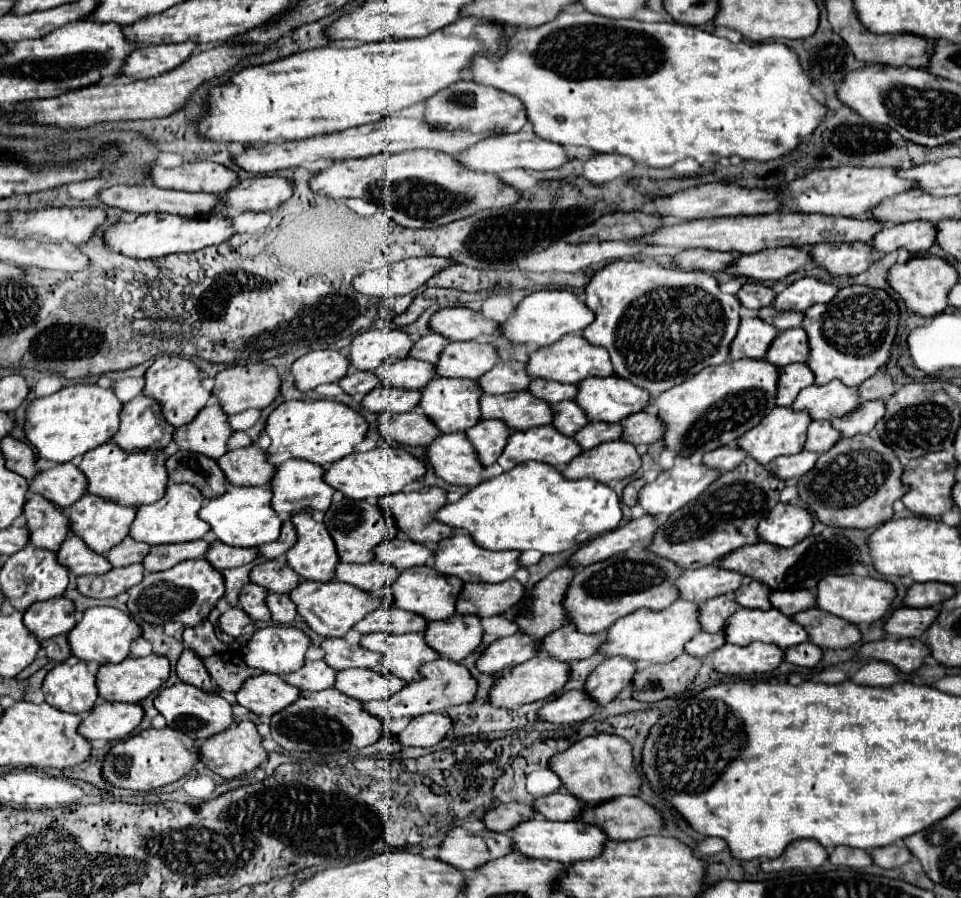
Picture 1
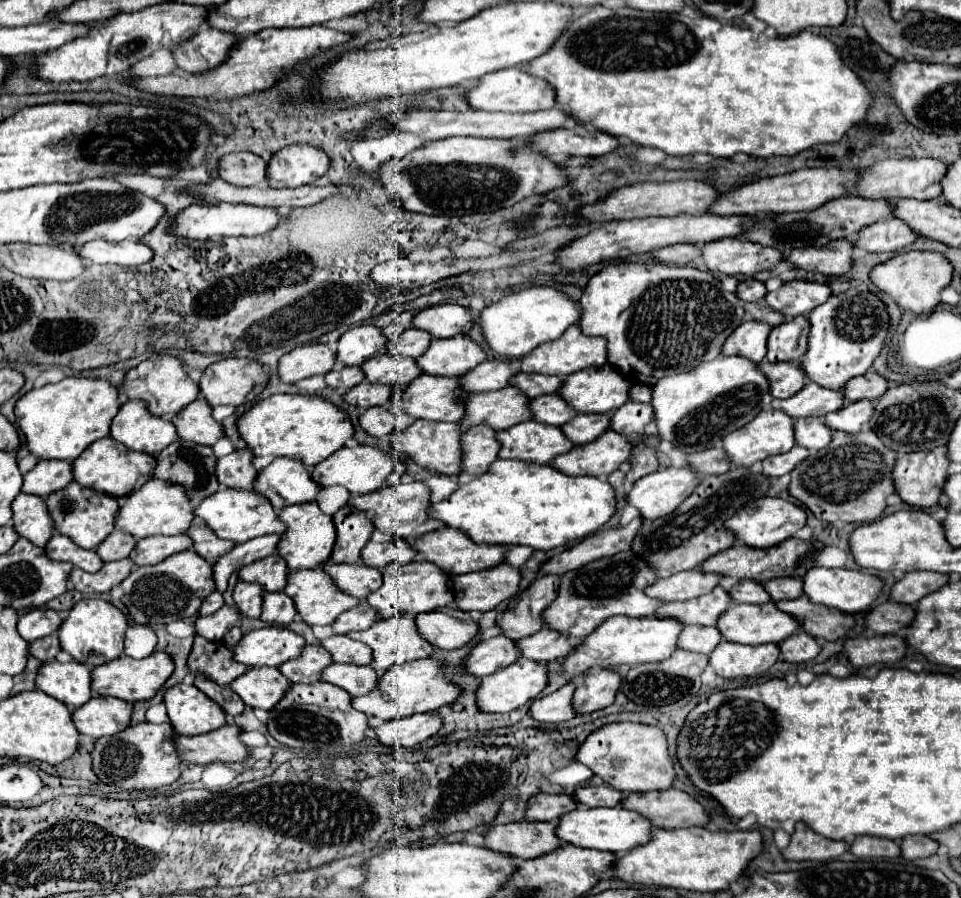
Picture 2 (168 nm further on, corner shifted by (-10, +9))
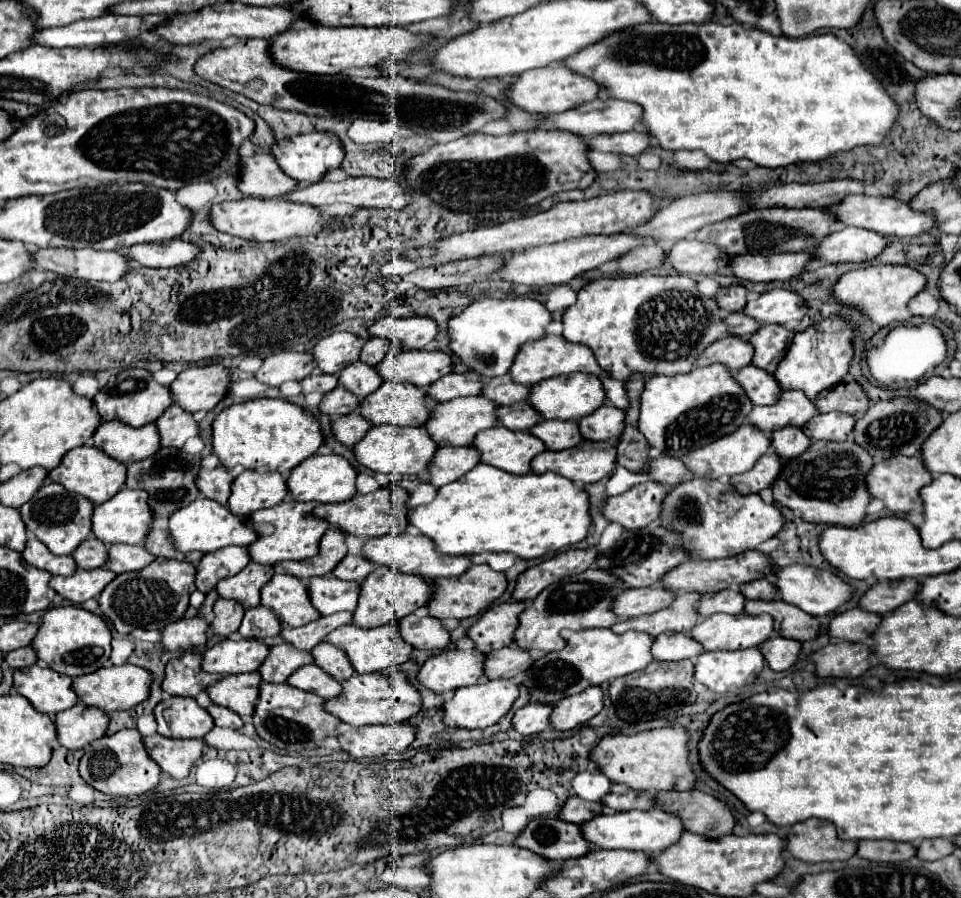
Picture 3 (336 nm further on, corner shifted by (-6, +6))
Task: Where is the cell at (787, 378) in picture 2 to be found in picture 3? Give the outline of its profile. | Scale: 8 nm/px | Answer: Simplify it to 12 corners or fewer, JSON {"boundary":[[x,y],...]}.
{"boundary":[[750,364],[734,378],[754,404],[780,400],[782,388]]}

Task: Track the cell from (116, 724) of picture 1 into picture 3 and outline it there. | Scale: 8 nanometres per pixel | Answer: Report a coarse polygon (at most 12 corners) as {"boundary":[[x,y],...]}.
{"boundary":[[76,704],[56,714],[58,742],[86,748],[106,736],[110,716]]}

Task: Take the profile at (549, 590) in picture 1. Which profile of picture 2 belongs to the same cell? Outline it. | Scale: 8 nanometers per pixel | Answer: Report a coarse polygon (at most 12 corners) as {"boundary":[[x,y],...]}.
{"boundary":[[538,577],[498,613],[502,635],[518,641],[544,627],[560,577]]}

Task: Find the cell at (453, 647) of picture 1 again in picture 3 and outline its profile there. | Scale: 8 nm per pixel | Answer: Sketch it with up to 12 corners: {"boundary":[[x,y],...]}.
{"boundary":[[408,614],[400,636],[414,648],[440,652],[450,630],[430,614]]}

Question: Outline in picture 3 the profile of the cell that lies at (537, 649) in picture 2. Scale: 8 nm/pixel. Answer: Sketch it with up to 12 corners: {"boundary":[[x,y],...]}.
{"boundary":[[506,646],[488,654],[486,678],[514,678],[532,652]]}

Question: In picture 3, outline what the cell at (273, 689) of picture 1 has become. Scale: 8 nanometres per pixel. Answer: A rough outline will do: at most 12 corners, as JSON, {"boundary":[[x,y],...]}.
{"boundary":[[260,672],[208,686],[212,702],[250,720],[260,698]]}

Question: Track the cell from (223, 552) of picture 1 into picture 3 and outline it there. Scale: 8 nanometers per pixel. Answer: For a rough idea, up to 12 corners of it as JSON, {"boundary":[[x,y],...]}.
{"boundary":[[166,522],[152,524],[144,546],[154,556],[198,564],[204,554],[176,550]]}

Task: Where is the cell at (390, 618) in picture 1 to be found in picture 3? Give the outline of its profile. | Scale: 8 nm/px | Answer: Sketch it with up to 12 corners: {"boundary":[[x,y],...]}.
{"boundary":[[352,612],[322,616],[282,638],[312,650],[332,630],[352,624]]}

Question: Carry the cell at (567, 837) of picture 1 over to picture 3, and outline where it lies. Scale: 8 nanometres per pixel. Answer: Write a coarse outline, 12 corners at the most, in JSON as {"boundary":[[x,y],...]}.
{"boundary":[[602,812],[580,832],[604,850],[658,854],[684,832],[668,812]]}

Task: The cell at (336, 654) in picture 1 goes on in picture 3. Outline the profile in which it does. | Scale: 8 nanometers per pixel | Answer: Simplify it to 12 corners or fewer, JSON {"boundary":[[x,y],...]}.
{"boundary":[[320,642],[312,648],[314,664],[336,680],[354,674],[342,648]]}

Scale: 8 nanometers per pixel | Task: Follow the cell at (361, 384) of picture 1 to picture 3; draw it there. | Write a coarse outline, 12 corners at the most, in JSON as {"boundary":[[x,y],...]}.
{"boundary":[[312,374],[302,380],[304,394],[330,392],[338,376]]}

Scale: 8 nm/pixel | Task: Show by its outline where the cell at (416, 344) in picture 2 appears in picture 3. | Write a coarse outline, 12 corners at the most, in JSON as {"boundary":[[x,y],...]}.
{"boundary":[[388,338],[364,342],[360,360],[370,366],[380,364],[390,352],[400,348]]}

